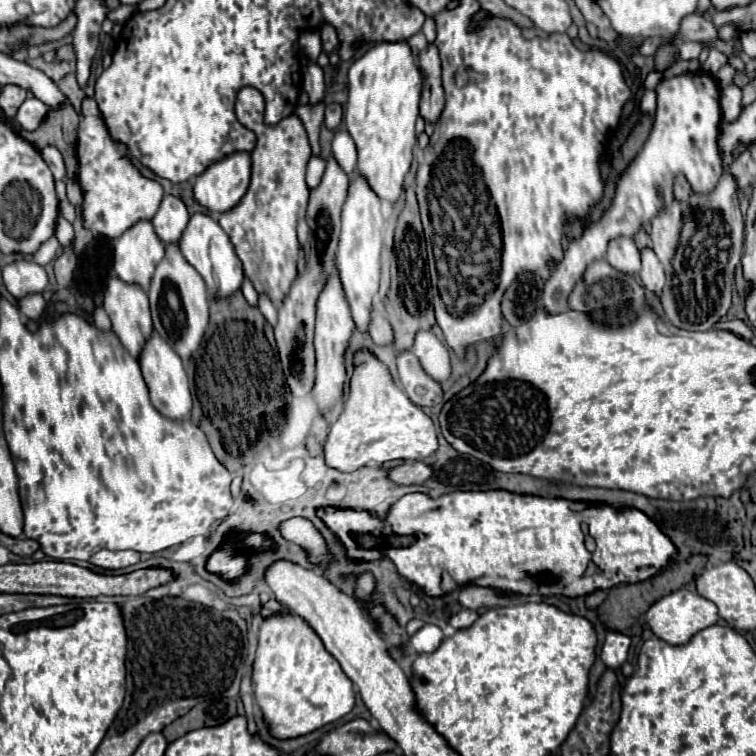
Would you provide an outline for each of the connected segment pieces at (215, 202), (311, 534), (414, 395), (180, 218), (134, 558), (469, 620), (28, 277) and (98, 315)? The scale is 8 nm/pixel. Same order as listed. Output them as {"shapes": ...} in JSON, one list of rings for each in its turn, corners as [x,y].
{"shapes":[[[[234,152],[210,164],[194,180],[194,198],[214,212],[234,208],[250,184],[250,152]]],[[[294,516],[290,520],[284,520],[278,528],[280,528],[282,538],[292,544],[298,544],[304,550],[308,562],[314,564],[318,570],[326,572],[328,566],[336,560],[334,554],[328,550],[324,536],[308,518]]],[[[402,352],[398,356],[398,374],[408,398],[416,406],[436,406],[442,402],[442,386],[430,378],[420,366],[418,358],[412,352]]],[[[166,194],[160,208],[158,208],[158,212],[152,218],[152,224],[156,228],[156,234],[166,244],[172,244],[172,242],[180,240],[180,236],[182,236],[182,232],[188,224],[188,218],[190,218],[190,214],[186,212],[184,202],[176,196]]],[[[100,550],[90,558],[94,566],[104,570],[120,570],[120,568],[136,564],[138,560],[140,560],[140,552],[134,552],[134,550],[118,550],[118,552]]],[[[464,608],[464,610],[456,612],[456,614],[452,614],[450,620],[448,620],[448,624],[454,626],[456,630],[460,630],[460,628],[468,628],[468,626],[472,626],[472,624],[476,622],[476,618],[478,618],[478,612]]],[[[14,260],[12,264],[2,268],[4,286],[14,298],[22,298],[26,294],[42,292],[48,284],[44,266],[32,260]]],[[[98,306],[98,308],[94,310],[94,326],[96,326],[98,330],[110,330],[110,318],[106,316],[106,312],[104,312],[102,306]]]]}

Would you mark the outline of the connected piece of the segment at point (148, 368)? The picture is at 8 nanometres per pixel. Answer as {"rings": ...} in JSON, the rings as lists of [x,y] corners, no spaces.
{"rings":[[[152,332],[152,336],[142,346],[138,362],[140,362],[142,376],[144,376],[144,382],[148,386],[150,400],[152,400],[154,408],[156,410],[160,408],[160,414],[164,414],[166,418],[172,418],[172,420],[186,418],[192,410],[192,396],[190,396],[188,378],[186,378],[180,356],[166,344],[166,340],[162,340],[162,336],[158,336],[158,332]]]}

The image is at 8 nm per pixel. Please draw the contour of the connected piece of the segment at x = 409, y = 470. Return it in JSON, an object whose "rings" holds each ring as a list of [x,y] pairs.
{"rings":[[[402,462],[388,470],[388,478],[396,484],[420,484],[432,476],[432,470],[428,464],[422,462]]]}

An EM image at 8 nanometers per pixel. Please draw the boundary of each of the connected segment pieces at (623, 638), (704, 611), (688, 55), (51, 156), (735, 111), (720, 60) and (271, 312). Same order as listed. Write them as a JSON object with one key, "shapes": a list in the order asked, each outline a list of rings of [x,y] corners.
{"shapes":[[[[608,630],[606,632],[606,642],[602,646],[602,654],[600,656],[602,656],[602,660],[604,660],[604,664],[608,668],[616,670],[616,668],[620,668],[626,662],[628,648],[630,648],[630,638],[626,634]]],[[[680,588],[676,592],[670,592],[668,596],[656,600],[646,612],[646,622],[656,638],[664,640],[666,644],[680,646],[680,644],[686,644],[702,628],[714,626],[718,622],[718,608],[714,602],[698,596],[696,592]]],[[[682,42],[678,46],[678,52],[680,52],[682,60],[692,60],[692,58],[698,58],[702,48],[704,48],[704,44],[700,44],[700,42],[698,44],[694,44],[694,42]]],[[[46,146],[40,150],[44,162],[50,166],[52,174],[54,174],[54,180],[62,180],[66,176],[66,168],[64,168],[64,160],[62,160],[62,154],[58,152],[58,148],[54,146]]],[[[730,84],[722,90],[720,106],[722,106],[722,118],[724,120],[736,120],[742,111],[742,90],[736,84]]],[[[712,48],[710,50],[710,54],[708,54],[708,60],[704,62],[704,72],[708,72],[708,74],[716,74],[724,64],[728,62],[728,58],[720,52],[720,50],[716,50],[716,48]]],[[[260,296],[260,300],[258,300],[258,308],[260,308],[262,316],[274,326],[276,320],[278,320],[278,312],[276,312],[276,308],[274,308],[274,304],[270,302],[268,296]]]]}

